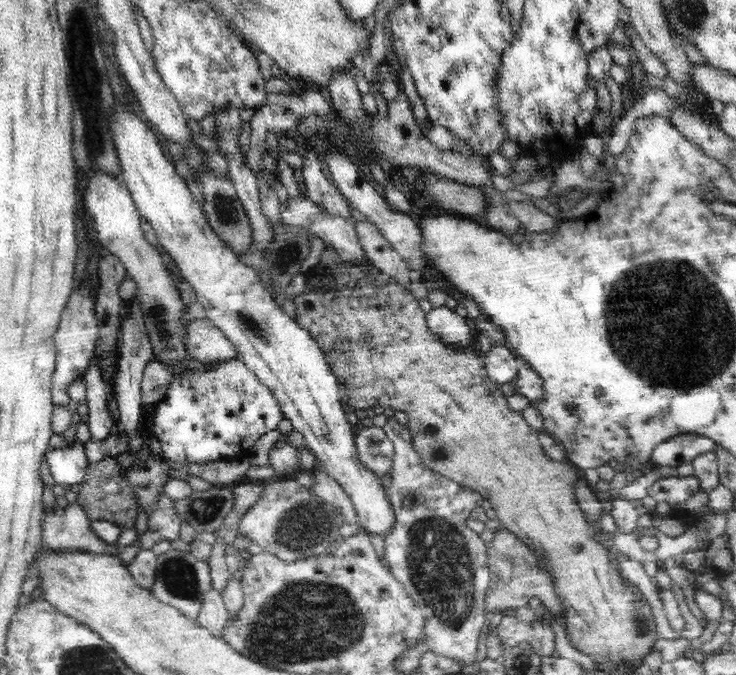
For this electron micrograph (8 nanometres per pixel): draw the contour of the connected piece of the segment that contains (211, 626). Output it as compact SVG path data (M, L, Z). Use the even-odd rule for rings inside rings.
M211 587L202 598L202 606L196 618L199 625L209 630L215 637L222 639L222 630L228 622L227 610L221 592Z

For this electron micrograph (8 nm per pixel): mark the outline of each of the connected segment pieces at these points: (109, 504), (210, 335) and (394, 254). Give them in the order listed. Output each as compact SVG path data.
M106 457L88 466L85 481L76 489L77 503L90 519L112 522L122 529L133 528L138 515L137 497L126 481L119 477L117 462L116 458Z
M207 317L192 322L186 329L185 344L190 358L204 365L237 359L236 348Z
M358 221L355 223L355 229L370 264L409 290L413 283L411 270L401 254L383 237L376 225L370 224L370 221Z

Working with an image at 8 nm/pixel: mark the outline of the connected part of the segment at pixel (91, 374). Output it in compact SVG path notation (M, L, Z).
M92 356L81 380L86 386L86 405L83 411L88 415L89 431L94 439L106 440L116 421L110 417L108 412L110 386L104 383L97 356Z

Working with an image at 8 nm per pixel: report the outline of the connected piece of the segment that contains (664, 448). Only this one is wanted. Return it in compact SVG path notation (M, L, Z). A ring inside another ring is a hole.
M676 435L664 443L657 444L650 460L657 470L672 471L681 464L691 463L699 454L713 451L714 447L718 447L717 444L702 435Z

